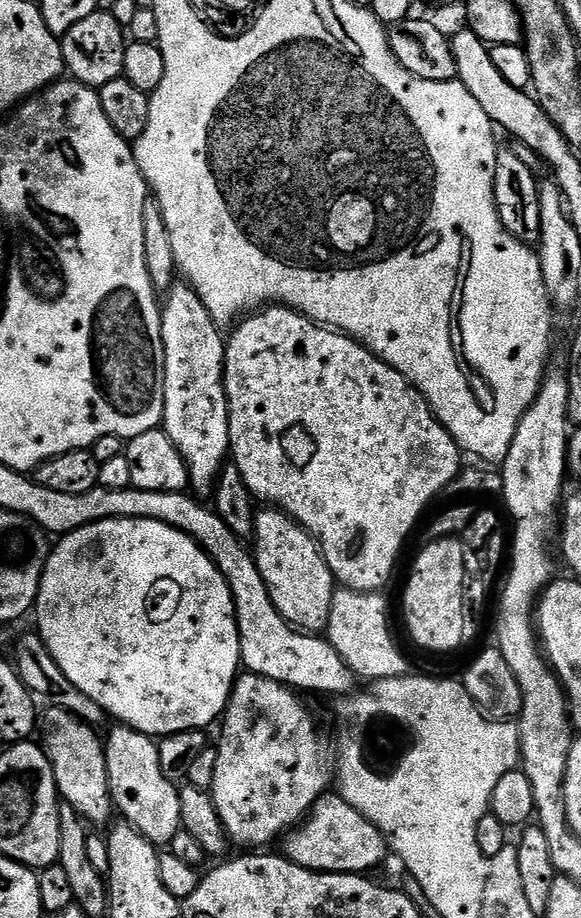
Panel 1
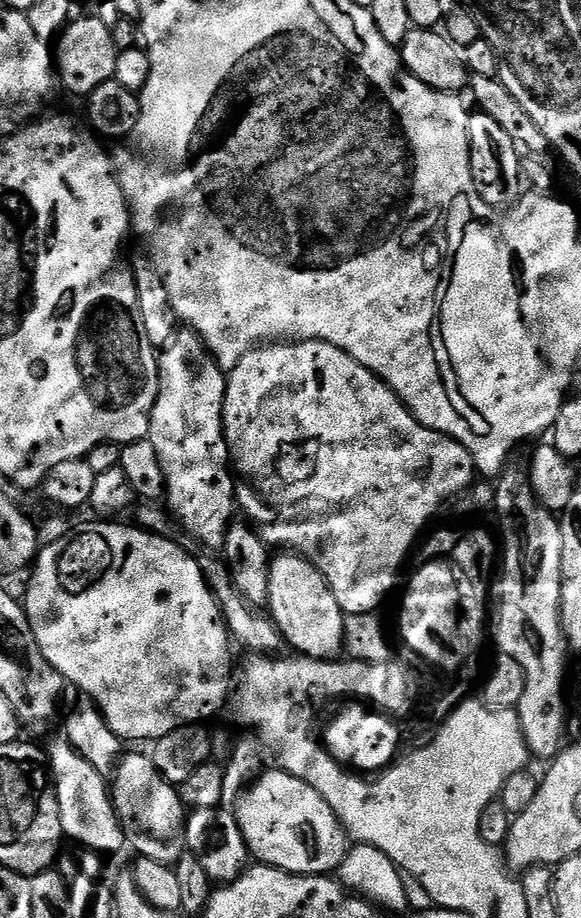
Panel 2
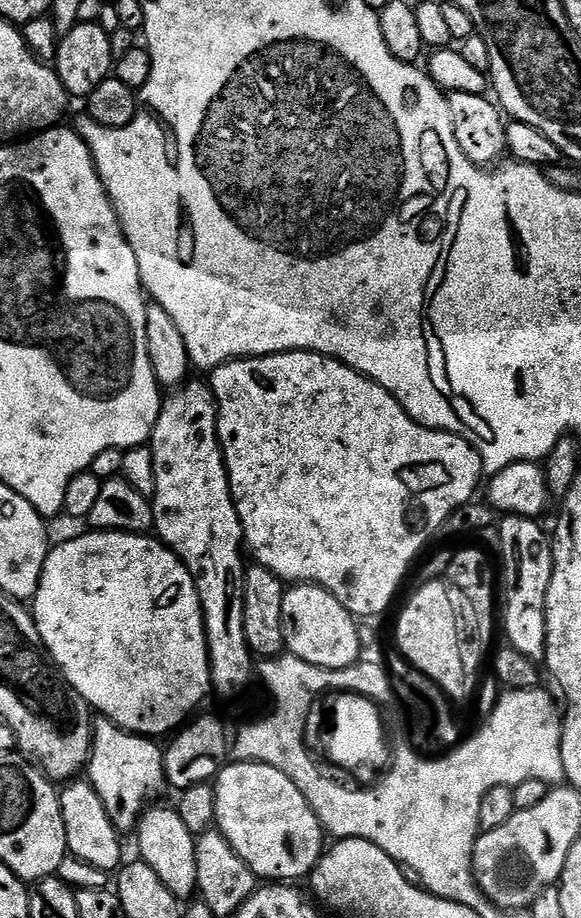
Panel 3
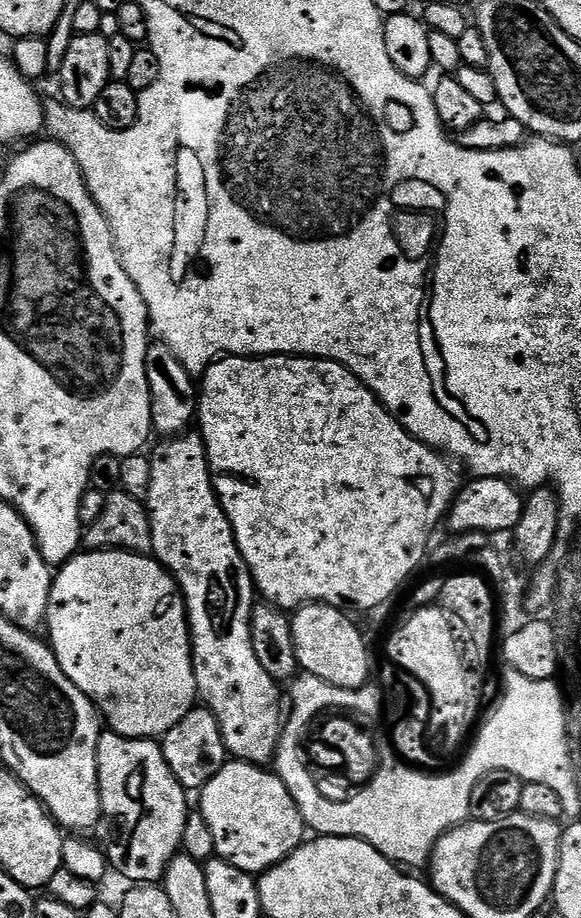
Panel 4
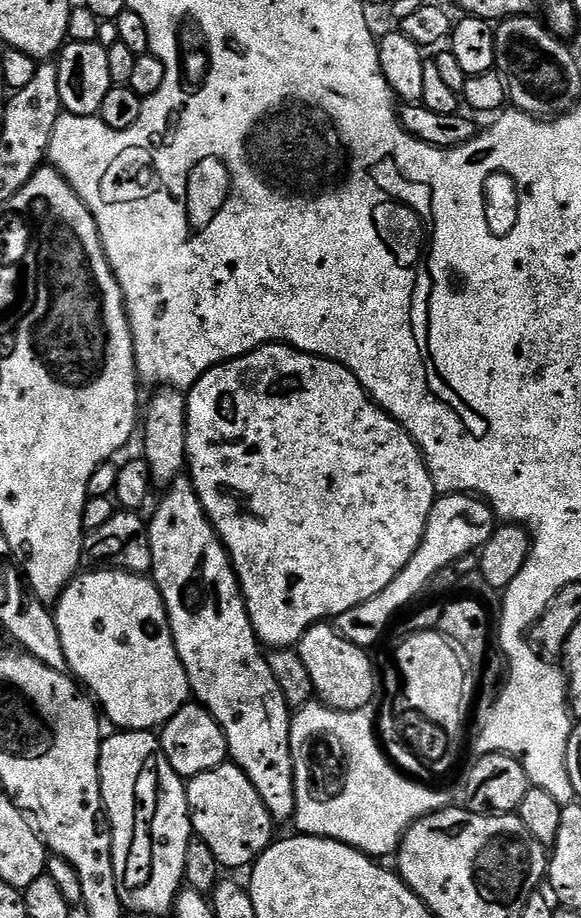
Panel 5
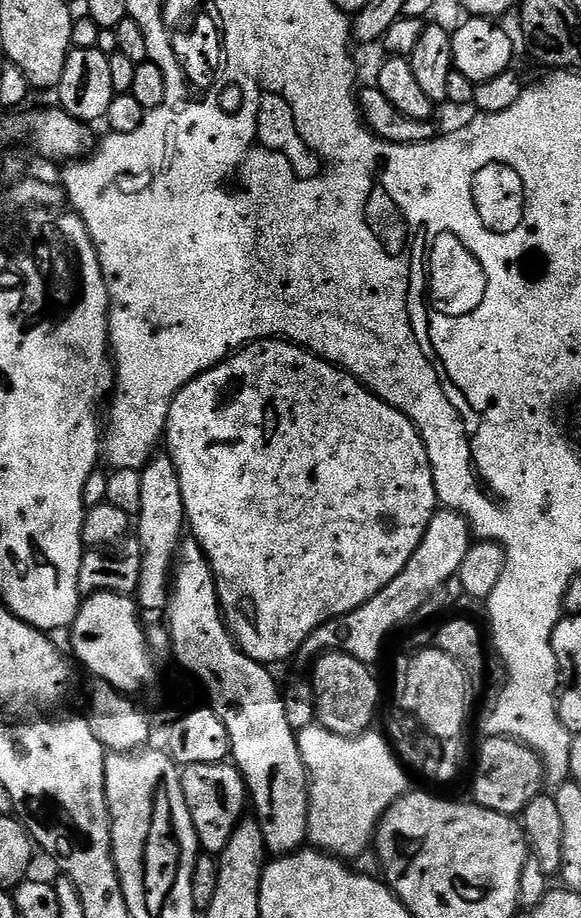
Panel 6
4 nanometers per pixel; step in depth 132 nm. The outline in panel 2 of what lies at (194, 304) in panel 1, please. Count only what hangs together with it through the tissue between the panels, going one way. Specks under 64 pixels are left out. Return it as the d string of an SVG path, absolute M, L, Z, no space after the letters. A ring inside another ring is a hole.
M191 330L177 331L172 341L168 343L167 348L159 353L158 363L160 366L160 393L154 402L154 410L150 414L150 426L148 427L146 439L150 442L154 442L154 450L158 450L158 462L162 462L164 477L166 478L167 511L174 517L177 525L179 525L187 535L194 537L205 549L223 549L228 525L231 524L234 519L234 513L232 513L232 511L237 511L238 508L238 484L234 479L233 465L230 463L230 445L228 439L224 436L224 395L228 389L226 373L221 370L211 352L209 352L206 345L202 343L200 335Z

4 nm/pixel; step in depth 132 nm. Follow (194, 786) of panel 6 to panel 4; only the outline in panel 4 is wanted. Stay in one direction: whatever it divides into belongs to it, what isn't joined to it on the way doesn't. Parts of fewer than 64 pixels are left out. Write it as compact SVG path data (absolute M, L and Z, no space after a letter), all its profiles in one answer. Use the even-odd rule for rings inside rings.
M233 759L231 762L225 762L222 770L218 770L218 774L214 774L214 778L210 778L210 782L206 782L204 788L199 789L200 804L198 804L199 812L206 818L206 826L210 826L210 831L214 834L214 846L216 847L216 856L219 859L230 862L230 866L238 866L238 870L250 872L253 874L263 874L269 868L274 867L278 862L282 862L292 853L295 848L305 843L306 825L302 814L298 810L298 806L294 802L294 798L290 798L290 790L286 790L286 786L281 782L275 771L269 770L267 767L258 764L248 764L244 760Z

